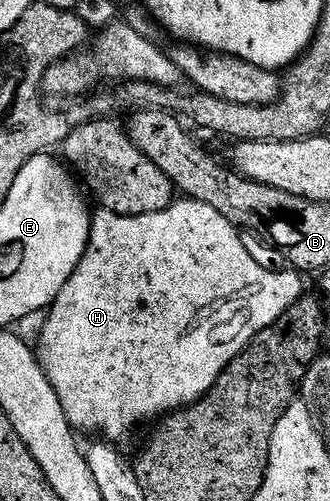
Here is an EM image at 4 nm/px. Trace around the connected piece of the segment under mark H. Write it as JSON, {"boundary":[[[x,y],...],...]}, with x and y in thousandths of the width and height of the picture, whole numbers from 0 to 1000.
{"boundary":[[[573,393],[530,395],[506,413],[482,421],[452,421],[448,425],[424,425],[421,429],[358,429],[348,421],[324,421],[318,417],[297,417],[276,427],[273,433],[273,469],[264,473],[261,495],[252,509],[239,517],[239,525],[218,537],[215,549],[194,569],[182,571],[182,581],[170,585],[164,599],[139,613],[133,631],[139,639],[127,645],[127,663],[115,669],[112,691],[121,695],[121,723],[139,741],[152,766],[170,776],[173,796],[185,804],[185,814],[197,824],[200,836],[209,840],[215,854],[242,860],[242,854],[279,856],[297,860],[339,876],[358,876],[388,866],[412,848],[442,840],[452,832],[470,834],[500,826],[506,820],[530,820],[548,812],[561,812],[567,804],[594,798],[639,772],[642,760],[676,741],[679,729],[691,725],[761,679],[761,673],[800,657],[812,649],[824,649],[824,641],[836,641],[836,633],[848,633],[848,625],[861,625],[861,617],[873,617],[873,609],[885,609],[903,599],[906,589],[918,587],[921,573],[915,573],[918,551],[900,539],[864,537],[867,541],[815,541],[806,533],[791,533],[776,519],[758,509],[733,509],[733,493],[721,485],[709,485],[709,467],[715,455],[709,447],[694,445],[679,433],[667,433],[667,425],[655,425],[655,417],[642,417],[642,409],[612,405],[600,397]]]}

